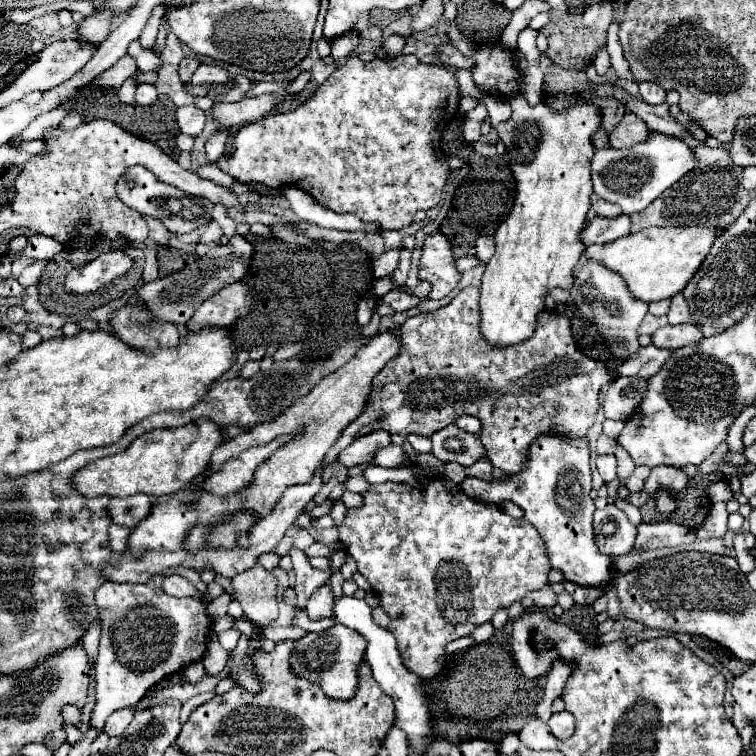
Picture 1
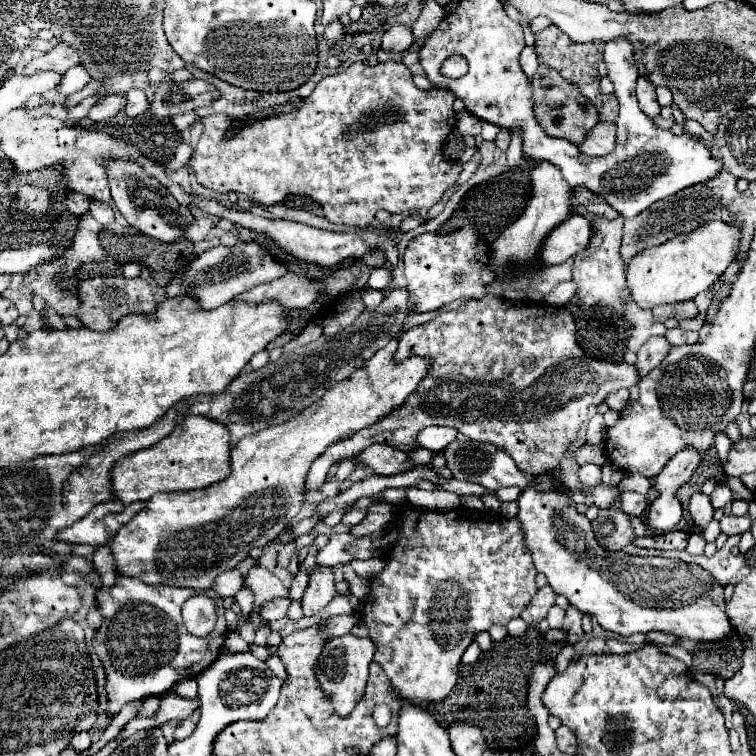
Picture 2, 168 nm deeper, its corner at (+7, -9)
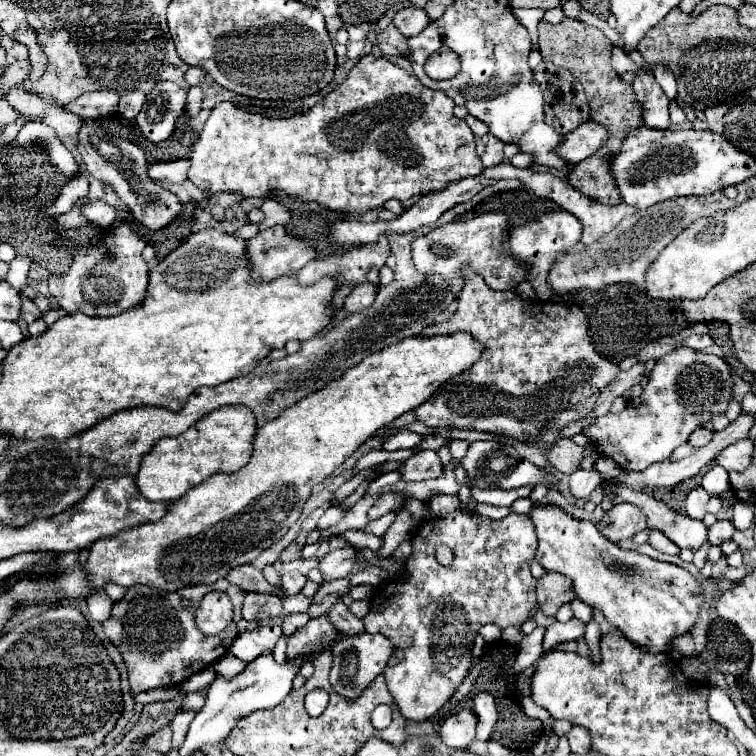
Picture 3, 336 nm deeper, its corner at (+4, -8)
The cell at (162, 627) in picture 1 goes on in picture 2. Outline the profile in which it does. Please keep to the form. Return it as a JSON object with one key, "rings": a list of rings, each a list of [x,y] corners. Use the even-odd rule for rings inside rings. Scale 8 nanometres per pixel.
{"rings":[[[119,576],[113,588],[97,590],[103,624],[95,632],[93,648],[107,672],[109,716],[115,716],[127,702],[167,694],[179,680],[197,678],[213,660],[217,660],[227,634],[223,602],[215,630],[205,638],[197,638],[185,630],[181,620],[181,606],[191,596],[195,596],[193,588],[149,586],[127,576]]]}

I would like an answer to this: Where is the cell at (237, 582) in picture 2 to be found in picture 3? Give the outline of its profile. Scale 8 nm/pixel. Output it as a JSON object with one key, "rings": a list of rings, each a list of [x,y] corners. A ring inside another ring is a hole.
{"rings":[[[240,565],[240,567],[234,567],[228,577],[226,577],[232,585],[244,589],[244,591],[254,591],[254,593],[274,593],[274,595],[280,595],[280,589],[272,587],[262,571],[254,569],[252,565]]]}

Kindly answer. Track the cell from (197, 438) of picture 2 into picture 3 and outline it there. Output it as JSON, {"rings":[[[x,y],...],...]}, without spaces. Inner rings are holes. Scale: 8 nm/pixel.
{"rings":[[[220,407],[196,421],[184,435],[162,439],[142,457],[138,471],[138,489],[148,501],[172,501],[184,497],[204,479],[224,473],[232,475],[242,469],[252,453],[252,437],[256,433],[256,419],[246,407]]]}

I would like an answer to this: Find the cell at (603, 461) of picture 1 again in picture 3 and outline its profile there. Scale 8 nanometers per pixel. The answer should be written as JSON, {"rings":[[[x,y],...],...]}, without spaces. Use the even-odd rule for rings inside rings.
{"rings":[[[578,469],[570,475],[570,491],[576,499],[588,497],[600,485],[600,473],[594,469]]]}

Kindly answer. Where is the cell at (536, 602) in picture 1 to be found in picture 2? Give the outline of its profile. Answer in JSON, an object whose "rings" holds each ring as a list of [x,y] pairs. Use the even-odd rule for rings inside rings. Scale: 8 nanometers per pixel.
{"rings":[[[543,586],[543,588],[537,590],[537,594],[533,596],[531,604],[523,610],[521,618],[523,618],[527,624],[539,624],[539,622],[547,616],[549,608],[555,604],[555,596],[557,596],[557,594],[553,592],[553,588]]]}

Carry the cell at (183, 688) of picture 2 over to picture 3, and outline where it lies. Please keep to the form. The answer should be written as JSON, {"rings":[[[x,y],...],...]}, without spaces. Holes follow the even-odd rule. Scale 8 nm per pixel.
{"rings":[[[180,709],[180,715],[176,715],[176,717],[172,719],[170,725],[172,725],[172,731],[174,731],[174,737],[172,737],[172,747],[174,747],[174,749],[178,749],[180,743],[184,741],[184,735],[186,735],[188,725],[190,725],[190,721],[194,719],[194,715],[196,715],[196,711]]]}

